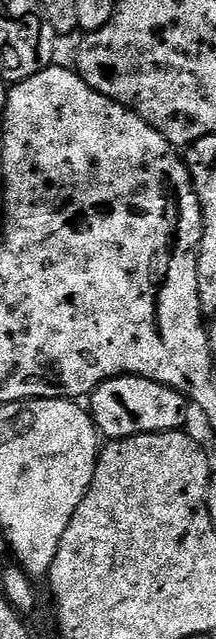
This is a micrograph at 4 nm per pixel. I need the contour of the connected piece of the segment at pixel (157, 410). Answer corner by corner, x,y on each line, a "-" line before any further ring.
114,377
108,381
102,381
89,395
89,412
91,422
104,438
111,441
120,441
126,437
136,437
142,433
173,433
184,428
187,421
187,409
189,402
182,393
178,393
173,387
165,387
153,379
144,377

